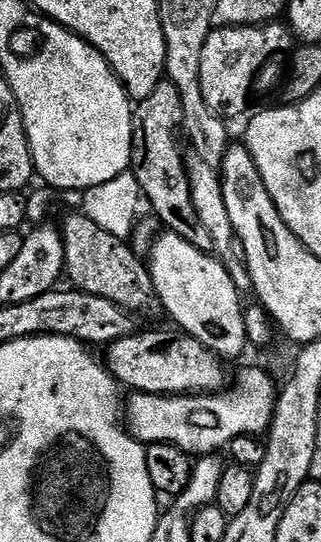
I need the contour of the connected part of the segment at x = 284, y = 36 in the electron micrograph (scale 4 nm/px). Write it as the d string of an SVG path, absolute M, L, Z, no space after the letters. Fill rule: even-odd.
M277 20L264 22L260 26L217 26L208 33L202 48L202 68L198 68L198 76L202 84L202 98L206 100L210 112L225 120L249 113L248 101L254 95L256 77L264 65L273 61L279 50L288 52L293 49L294 35L282 23Z

